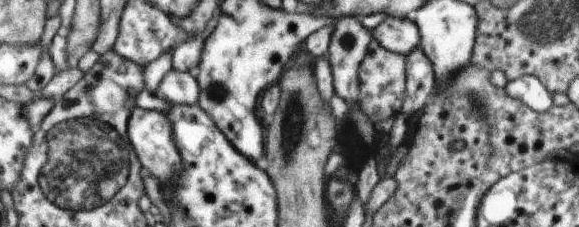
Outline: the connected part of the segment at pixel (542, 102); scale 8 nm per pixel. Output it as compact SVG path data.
M524 75L508 81L504 87L509 97L516 97L537 113L545 113L553 107L552 93L545 89L545 85L535 76Z

